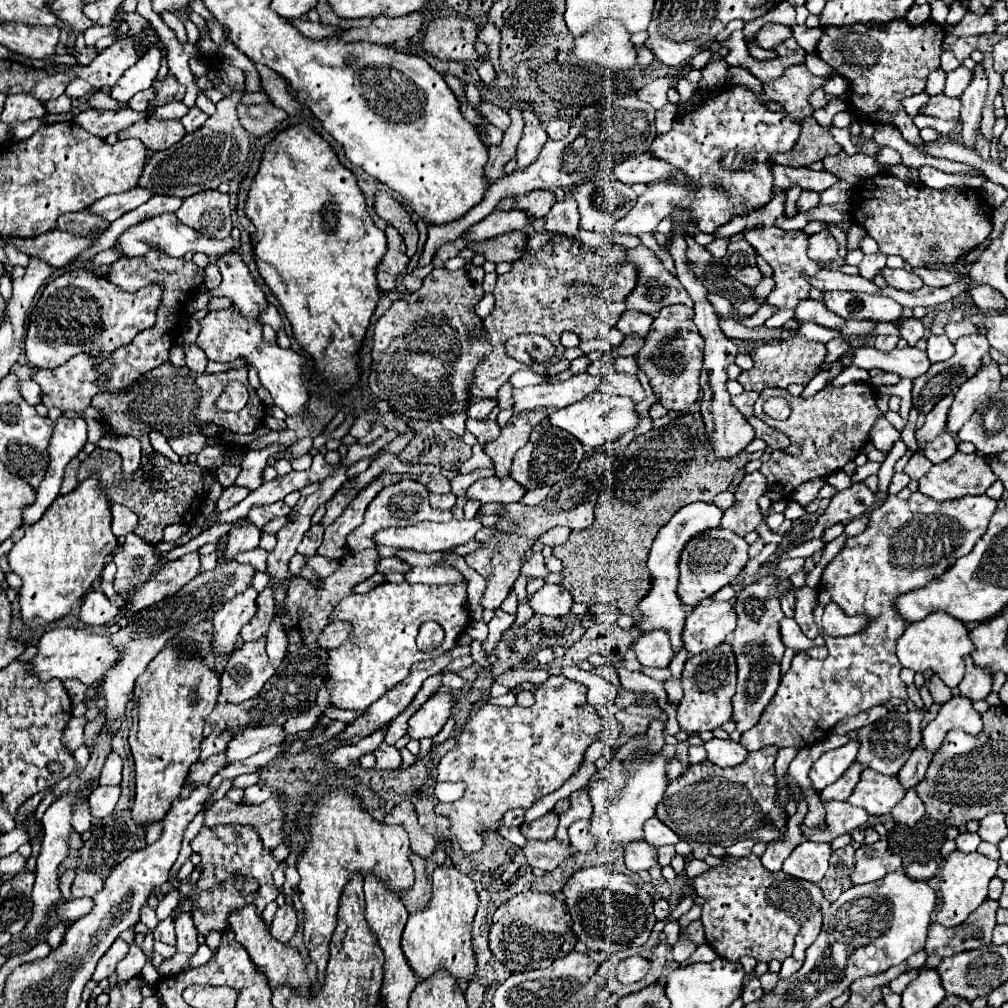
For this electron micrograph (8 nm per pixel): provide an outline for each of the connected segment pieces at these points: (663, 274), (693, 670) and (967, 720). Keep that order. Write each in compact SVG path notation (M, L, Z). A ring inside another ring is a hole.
M645 245L629 249L627 259L633 261L633 265L639 269L639 283L625 301L629 309L645 311L655 317L663 307L675 303L683 303L687 307L695 305L679 279L663 267L651 249Z
M721 643L705 655L695 655L683 669L683 699L679 701L677 721L681 731L697 735L701 731L713 731L731 719L731 697L735 691L737 663L733 659L731 645Z
M957 695L945 705L941 705L937 717L923 729L923 743L929 751L937 751L951 729L961 727L969 735L979 735L983 729L981 715L973 709L973 701L969 697Z

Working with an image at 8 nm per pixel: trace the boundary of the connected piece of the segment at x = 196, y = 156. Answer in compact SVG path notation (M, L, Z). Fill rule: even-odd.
M233 91L229 97L217 103L217 111L205 121L201 129L189 133L181 139L181 143L155 153L147 159L139 185L155 191L155 195L173 195L173 197L189 197L201 191L217 189L221 183L231 181L241 173L243 165L249 159L249 133L241 127L237 119L237 105L243 93Z

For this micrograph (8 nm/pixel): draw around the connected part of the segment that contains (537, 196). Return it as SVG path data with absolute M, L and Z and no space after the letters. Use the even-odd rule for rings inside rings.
M531 191L527 197L517 197L517 199L503 199L497 209L499 211L511 211L519 209L525 211L531 219L541 219L549 213L549 209L555 203L555 195L551 191Z

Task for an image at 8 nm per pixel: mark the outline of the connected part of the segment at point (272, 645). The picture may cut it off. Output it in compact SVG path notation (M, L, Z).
M273 619L269 625L269 633L267 633L267 655L269 655L269 659L273 659L273 661L283 659L287 645L289 645L289 639L287 639L283 623L279 619Z

